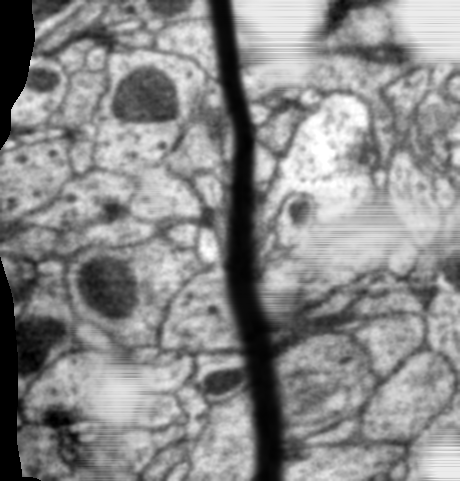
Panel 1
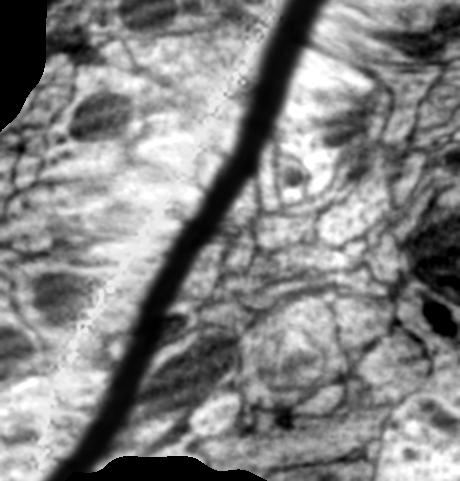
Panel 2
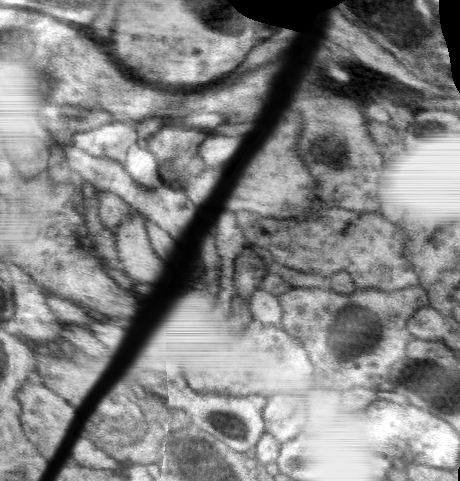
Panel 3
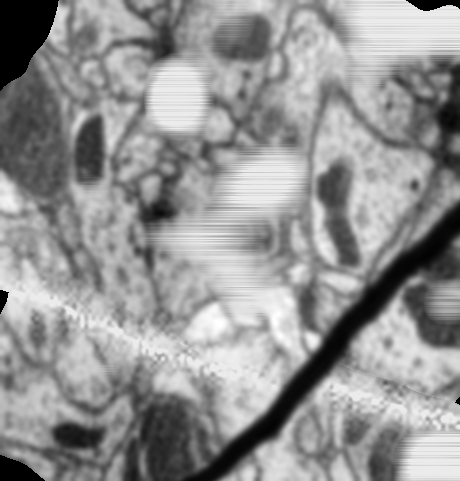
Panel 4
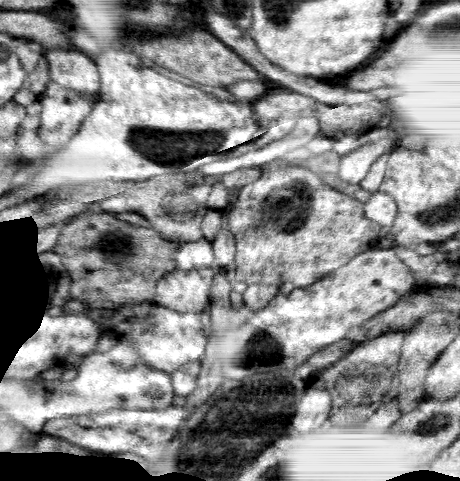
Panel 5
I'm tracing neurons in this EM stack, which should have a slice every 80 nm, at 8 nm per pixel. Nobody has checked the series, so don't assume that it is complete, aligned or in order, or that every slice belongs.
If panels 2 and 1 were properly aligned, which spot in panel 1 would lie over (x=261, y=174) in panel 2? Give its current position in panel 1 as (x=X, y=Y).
(x=271, y=211)

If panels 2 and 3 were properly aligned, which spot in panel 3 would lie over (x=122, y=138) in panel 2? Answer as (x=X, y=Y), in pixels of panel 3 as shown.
(x=299, y=165)

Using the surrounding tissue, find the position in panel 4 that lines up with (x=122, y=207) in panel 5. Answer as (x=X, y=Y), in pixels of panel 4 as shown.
(x=284, y=55)

